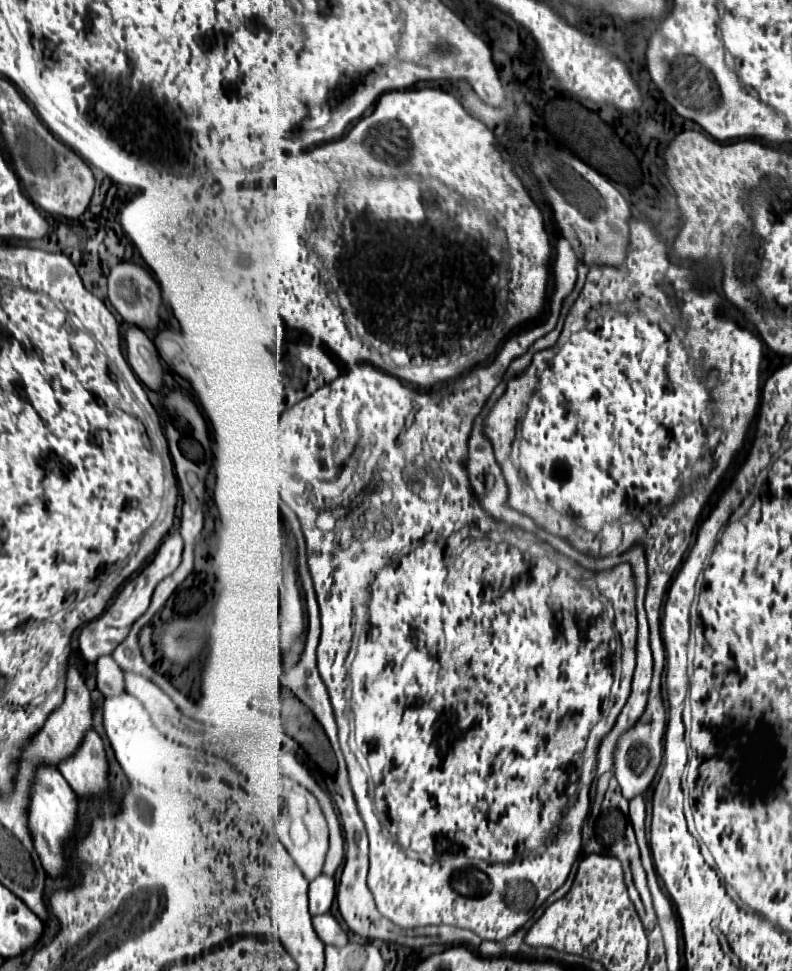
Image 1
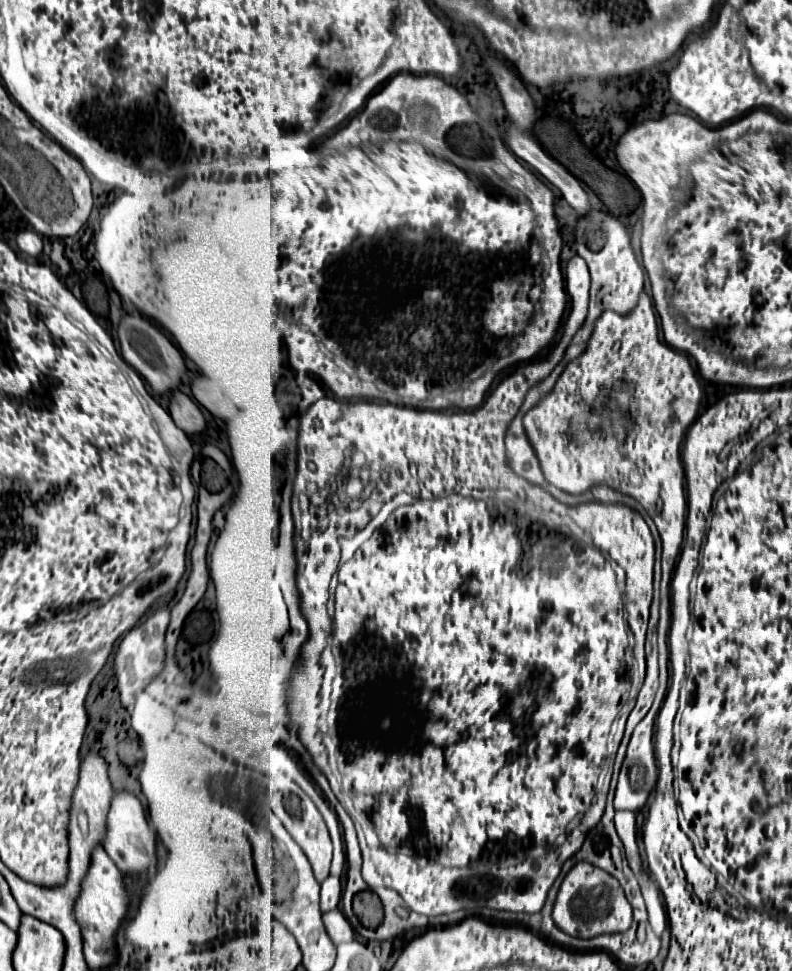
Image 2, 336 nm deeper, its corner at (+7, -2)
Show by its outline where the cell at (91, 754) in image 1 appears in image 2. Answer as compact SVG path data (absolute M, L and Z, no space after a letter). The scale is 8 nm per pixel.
M115 790L107 812L103 848L121 872L143 872L155 864L155 834L147 824L141 802L125 790Z

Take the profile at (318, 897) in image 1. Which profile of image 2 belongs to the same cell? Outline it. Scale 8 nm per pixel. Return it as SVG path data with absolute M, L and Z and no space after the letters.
M329 876L321 882L321 912L335 910L341 900L341 882L335 876Z

